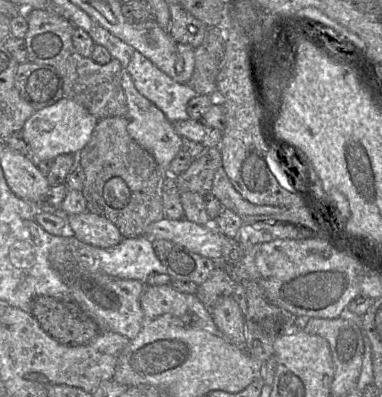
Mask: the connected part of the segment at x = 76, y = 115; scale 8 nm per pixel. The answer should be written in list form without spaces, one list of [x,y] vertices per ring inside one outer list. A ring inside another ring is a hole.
[[[63,97],[55,104],[35,111],[25,122],[22,133],[34,163],[53,161],[61,154],[77,155],[89,142],[98,120],[79,103]]]

